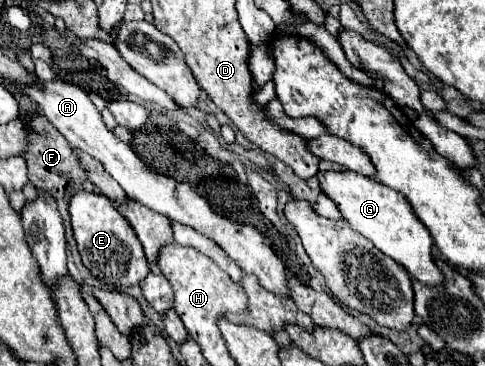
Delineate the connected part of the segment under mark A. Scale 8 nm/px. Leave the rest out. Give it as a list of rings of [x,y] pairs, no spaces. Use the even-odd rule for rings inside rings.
[[[38,80],[38,82],[42,84],[42,90],[40,88],[28,88],[28,86],[22,86],[22,84],[18,84],[18,86],[22,88],[24,94],[28,94],[40,106],[42,114],[64,134],[64,138],[70,142],[72,148],[82,150],[82,152],[90,154],[92,158],[100,160],[104,164],[106,172],[126,190],[126,194],[130,198],[138,200],[140,204],[144,204],[146,208],[150,208],[154,212],[164,214],[172,222],[180,222],[184,226],[194,228],[196,232],[202,232],[204,236],[210,236],[210,240],[214,240],[226,254],[230,254],[230,258],[246,274],[254,274],[266,290],[276,292],[276,296],[282,296],[282,298],[292,298],[290,288],[288,288],[286,266],[272,252],[272,248],[266,244],[266,238],[258,230],[254,230],[252,226],[236,224],[232,220],[218,216],[208,206],[208,202],[190,188],[190,184],[176,182],[168,176],[156,174],[150,168],[146,168],[146,164],[132,152],[132,148],[128,144],[124,144],[122,140],[118,140],[112,134],[112,130],[106,128],[100,112],[90,102],[86,92],[82,92],[78,86],[62,82],[62,80],[52,80],[52,82]]]

